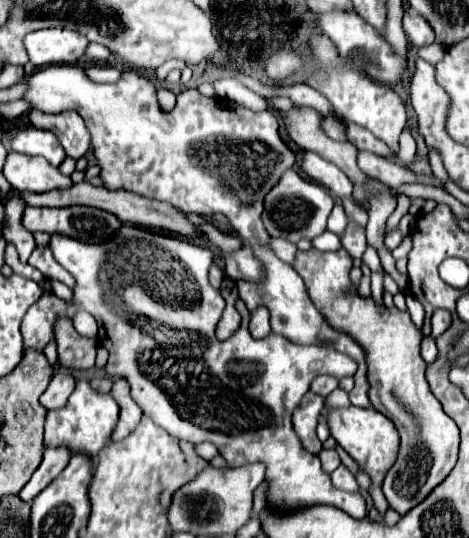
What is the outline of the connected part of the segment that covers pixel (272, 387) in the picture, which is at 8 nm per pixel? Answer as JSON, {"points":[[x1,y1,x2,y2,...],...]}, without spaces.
{"points":[[121,225,121,229,103,243,83,243,67,235,53,235,49,247,57,263,73,275,77,285,71,303,65,303,55,295,43,295,41,301,29,307,23,321,25,349,33,347,43,351,55,337,53,323,57,317,73,317,79,309,89,311,99,323,101,345,111,351,105,365,107,375,121,375,129,381,133,399,141,405,145,415,153,417,157,425,175,437,185,437,193,443,215,443,229,467,243,467,249,463,263,463,267,467,267,511,289,515,299,507,331,505,349,513,353,519,367,517,365,499,359,493,343,493,333,487,331,477,321,469,319,457,303,449,291,423,293,409,309,391,309,383,317,375,333,375,337,379,355,375,357,363,349,355,329,345,297,345,277,333,269,333,263,339,251,337,247,329,249,309,241,299,235,303,235,309,241,313,241,327,229,339,219,341,215,327,223,315,225,299,221,291,213,289,207,281,207,269,213,263,213,251,209,247,199,247,185,239,161,235,139,225]]}

